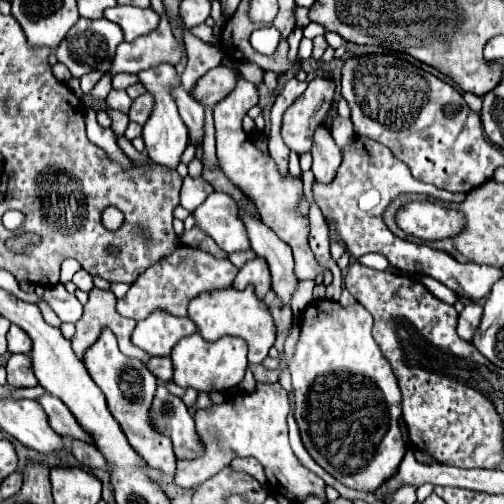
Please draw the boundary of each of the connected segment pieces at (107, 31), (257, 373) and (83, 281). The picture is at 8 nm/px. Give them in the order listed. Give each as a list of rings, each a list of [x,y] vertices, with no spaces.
[[[80,19],[70,31],[68,35],[64,37],[64,41],[54,49],[54,55],[58,57],[60,63],[64,63],[70,73],[74,77],[82,77],[84,73],[90,73],[90,71],[102,71],[106,73],[110,63],[112,63],[112,57],[114,57],[114,51],[118,47],[118,43],[122,43],[122,33],[120,33],[120,27],[116,23],[110,23],[108,19],[98,19],[98,21],[92,21],[92,19]]]
[[[250,365],[250,369],[252,369],[256,381],[260,381],[260,383],[276,383],[278,381],[278,371],[268,371],[262,365],[258,365],[258,367]]]
[[[80,269],[80,271],[72,277],[72,283],[74,283],[78,289],[82,289],[82,291],[92,291],[92,287],[94,287],[92,275],[86,273],[84,269]]]

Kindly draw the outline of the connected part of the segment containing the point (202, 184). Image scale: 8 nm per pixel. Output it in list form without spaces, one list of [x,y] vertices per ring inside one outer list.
[[[186,177],[184,185],[182,185],[182,191],[180,191],[180,205],[186,207],[188,211],[194,211],[196,207],[200,207],[204,203],[204,199],[212,191],[214,191],[212,185],[208,185],[202,177],[198,177],[198,179]]]

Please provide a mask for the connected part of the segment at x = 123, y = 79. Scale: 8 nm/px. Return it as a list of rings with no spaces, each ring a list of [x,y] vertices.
[[[120,73],[116,77],[112,77],[112,87],[114,89],[128,89],[130,85],[138,83],[138,77],[136,75],[126,75],[126,73]]]

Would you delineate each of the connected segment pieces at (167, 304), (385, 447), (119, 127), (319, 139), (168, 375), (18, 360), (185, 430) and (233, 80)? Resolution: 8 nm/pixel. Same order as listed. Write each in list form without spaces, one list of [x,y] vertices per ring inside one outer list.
[[[180,245],[176,253],[164,257],[156,265],[148,267],[136,283],[130,287],[124,299],[118,301],[118,313],[130,319],[146,319],[152,311],[164,309],[172,315],[186,315],[188,313],[188,303],[200,295],[202,291],[210,289],[226,289],[232,285],[238,269],[228,261],[228,259],[216,259],[206,251],[192,249],[186,245]]]
[[[328,299],[314,301],[302,315],[300,339],[290,361],[294,419],[300,427],[300,437],[306,451],[340,483],[364,493],[374,493],[386,479],[390,479],[406,455],[406,443],[398,423],[402,415],[402,393],[398,379],[374,343],[370,331],[372,315],[360,303],[344,307]]]
[[[106,107],[108,117],[112,119],[112,131],[116,137],[124,137],[124,131],[128,127],[128,115],[124,115],[122,111],[116,111],[112,107]]]
[[[320,127],[320,131],[316,131],[314,137],[314,147],[312,147],[312,173],[316,177],[318,183],[328,185],[328,181],[332,181],[336,177],[336,171],[342,163],[342,155],[328,131],[328,127]]]
[[[150,357],[150,361],[148,361],[148,365],[146,365],[154,375],[156,375],[156,379],[160,381],[160,383],[166,383],[166,381],[170,381],[172,379],[172,361],[170,361],[170,357]]]
[[[12,355],[6,363],[8,371],[8,385],[12,387],[36,387],[38,381],[32,377],[28,355]]]
[[[158,385],[156,389],[150,417],[156,429],[172,439],[174,455],[178,459],[194,459],[202,453],[200,437],[196,435],[194,419],[188,407],[180,397],[170,395],[164,385]]]
[[[218,65],[214,69],[210,69],[204,77],[198,79],[192,97],[196,97],[200,103],[214,107],[216,103],[220,103],[226,95],[232,93],[232,89],[238,83],[238,73],[230,67]]]

